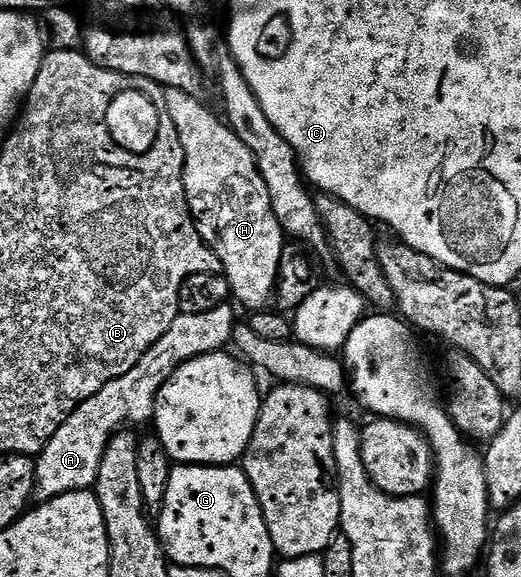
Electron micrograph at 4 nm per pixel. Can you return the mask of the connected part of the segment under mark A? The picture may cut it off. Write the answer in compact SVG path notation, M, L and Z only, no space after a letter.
M226 303L215 307L215 311L203 311L199 315L181 313L175 323L171 323L169 330L145 352L143 359L139 359L139 363L127 371L127 375L111 379L103 391L84 401L67 418L63 427L59 427L59 431L55 431L55 435L51 435L51 439L45 442L45 450L36 454L34 498L42 502L80 489L92 490L99 475L99 463L103 463L103 451L107 451L107 443L113 434L126 422L138 427L152 418L159 391L177 370L177 366L196 357L224 350L232 342L233 329L239 321L232 308L232 304Z

